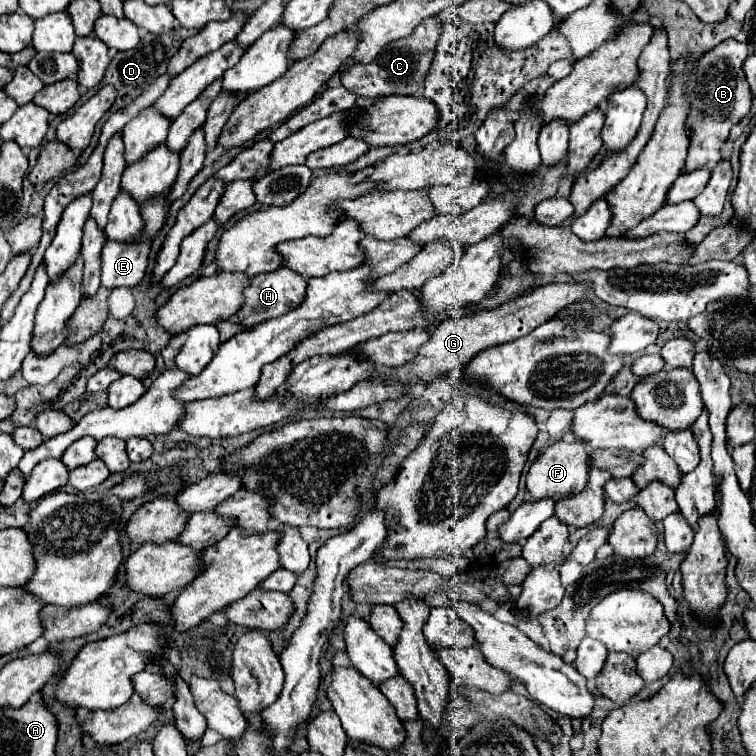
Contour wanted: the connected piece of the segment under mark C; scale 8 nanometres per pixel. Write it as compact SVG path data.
M436 17L424 19L408 37L392 41L386 49L368 65L352 65L342 73L342 85L358 97L388 97L388 95L414 95L424 85L424 77L430 69L438 37L442 33Z

